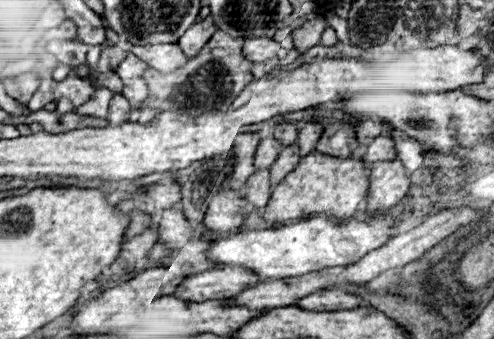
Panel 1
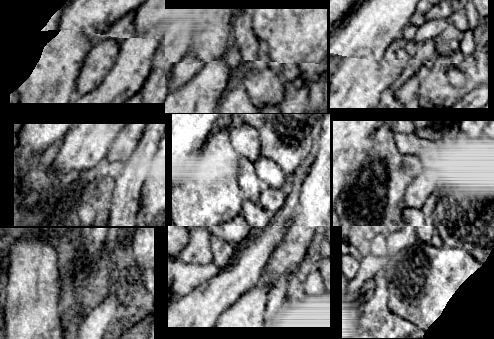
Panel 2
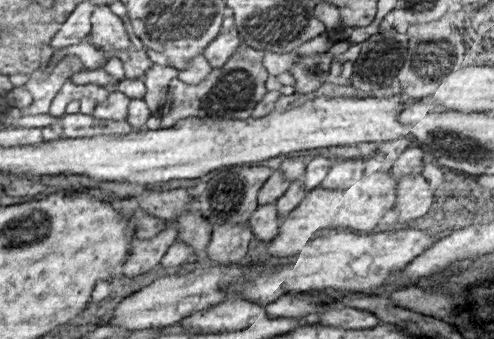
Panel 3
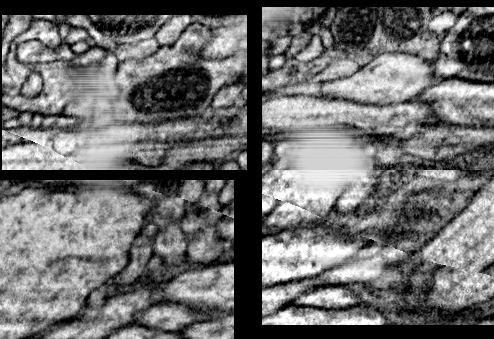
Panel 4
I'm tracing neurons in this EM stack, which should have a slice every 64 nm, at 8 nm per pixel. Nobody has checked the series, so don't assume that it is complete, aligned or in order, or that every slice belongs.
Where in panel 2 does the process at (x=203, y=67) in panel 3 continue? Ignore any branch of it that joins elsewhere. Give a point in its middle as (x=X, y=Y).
(x=415, y=194)

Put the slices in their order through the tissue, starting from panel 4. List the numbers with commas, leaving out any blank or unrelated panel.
4, 2, 1, 3

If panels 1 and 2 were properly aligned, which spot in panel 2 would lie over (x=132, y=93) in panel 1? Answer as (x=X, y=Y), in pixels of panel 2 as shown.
(x=406, y=141)

